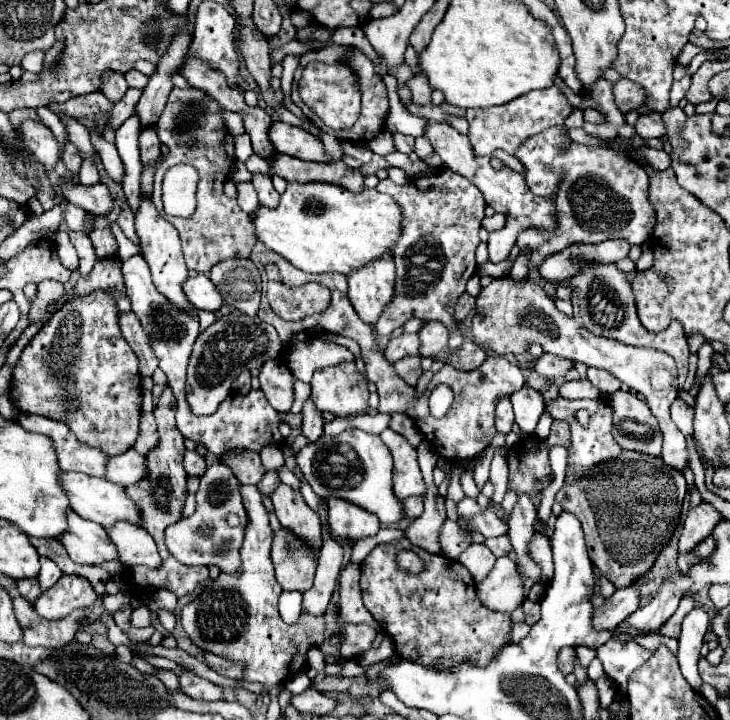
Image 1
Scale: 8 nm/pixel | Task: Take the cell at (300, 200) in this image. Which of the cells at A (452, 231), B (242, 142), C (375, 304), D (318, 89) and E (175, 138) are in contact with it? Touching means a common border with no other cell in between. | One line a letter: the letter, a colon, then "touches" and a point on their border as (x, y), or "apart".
A: touches (400, 214)
B: apart
C: touches (368, 261)
D: apart
E: touches (253, 229)

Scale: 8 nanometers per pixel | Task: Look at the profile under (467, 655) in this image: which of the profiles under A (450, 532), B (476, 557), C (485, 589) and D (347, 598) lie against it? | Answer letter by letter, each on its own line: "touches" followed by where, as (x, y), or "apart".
A: touches (450, 557)
B: touches (466, 570)
C: touches (484, 604)
D: touches (362, 600)

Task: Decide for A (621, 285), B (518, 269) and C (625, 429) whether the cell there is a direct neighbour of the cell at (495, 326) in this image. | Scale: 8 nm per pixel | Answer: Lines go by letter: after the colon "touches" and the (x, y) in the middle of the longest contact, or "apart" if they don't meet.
A: touches (632, 345)
B: touches (517, 279)
C: touches (657, 424)

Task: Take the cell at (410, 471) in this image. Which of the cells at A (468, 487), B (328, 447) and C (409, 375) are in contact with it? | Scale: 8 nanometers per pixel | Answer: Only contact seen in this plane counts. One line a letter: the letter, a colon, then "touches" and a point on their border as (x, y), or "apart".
A: apart
B: touches (391, 468)
C: apart

